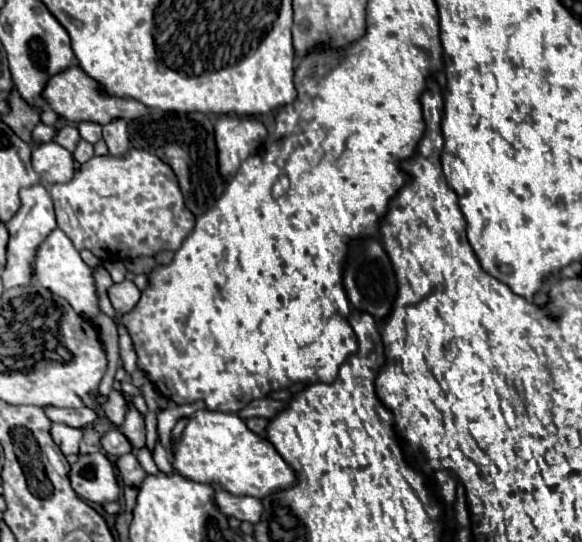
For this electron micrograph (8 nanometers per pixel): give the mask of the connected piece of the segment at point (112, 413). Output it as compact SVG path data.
M113 389L109 395L106 405L104 406L105 415L109 421L116 426L121 426L124 421L126 403L122 394Z

